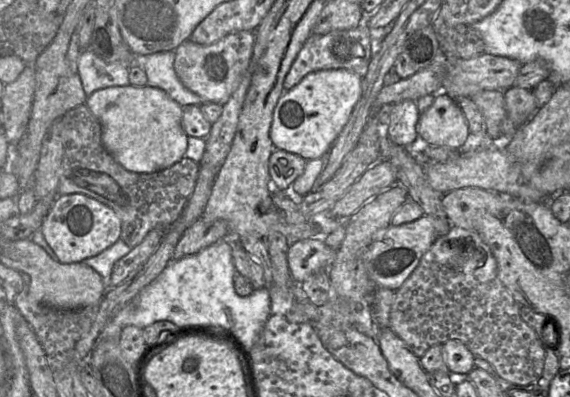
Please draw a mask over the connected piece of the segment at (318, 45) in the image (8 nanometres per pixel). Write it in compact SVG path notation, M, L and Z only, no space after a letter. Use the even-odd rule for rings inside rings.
M365 22L354 29L335 30L325 35L312 33L285 77L285 91L296 86L307 74L319 70L347 69L363 76L375 50L374 37L375 32Z

